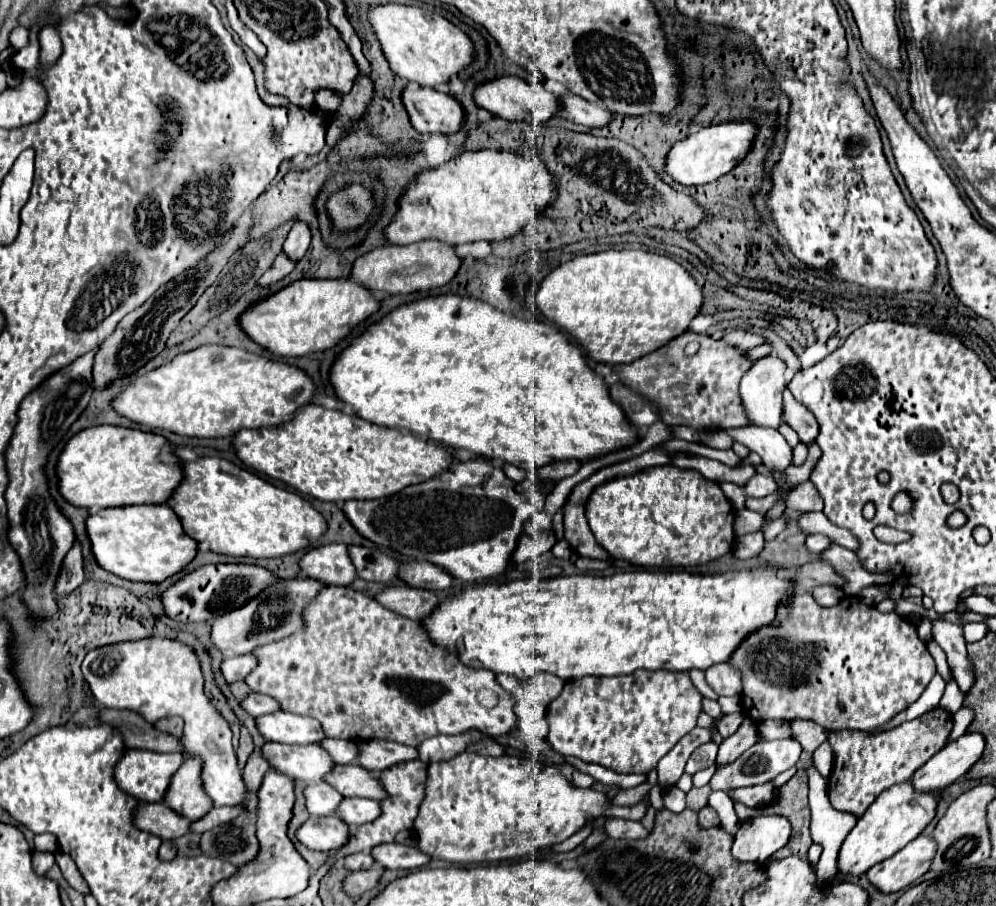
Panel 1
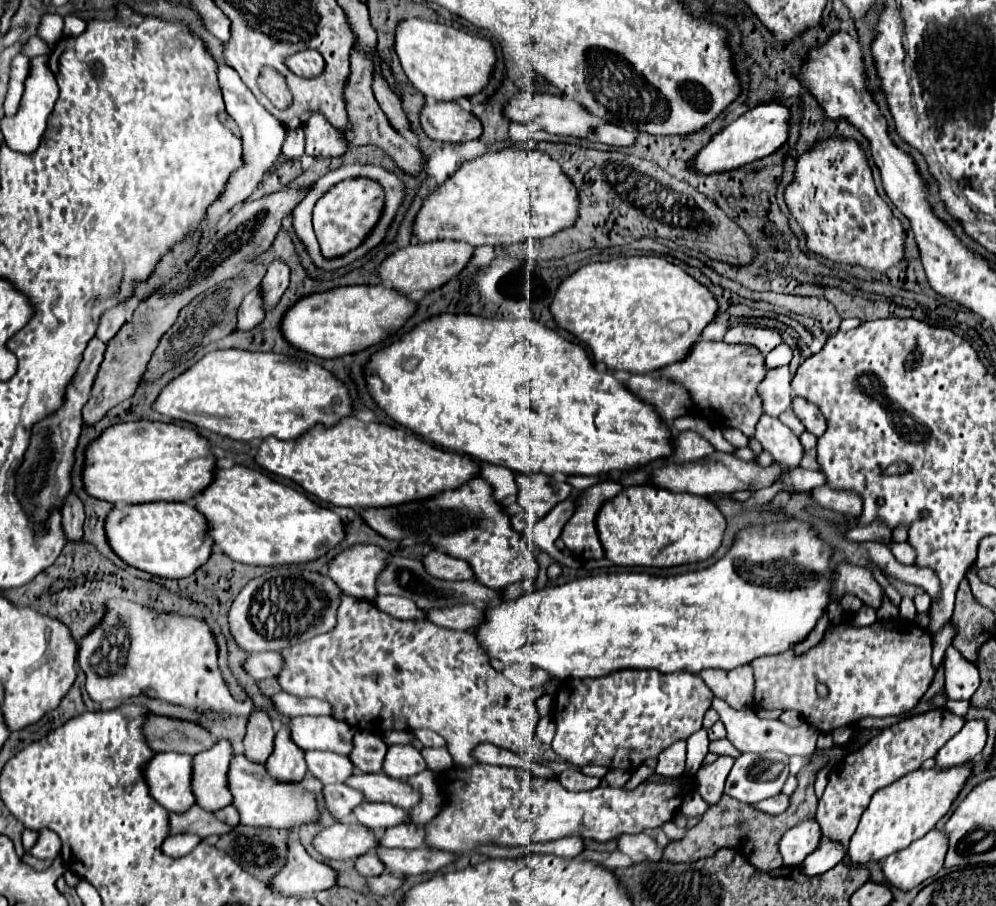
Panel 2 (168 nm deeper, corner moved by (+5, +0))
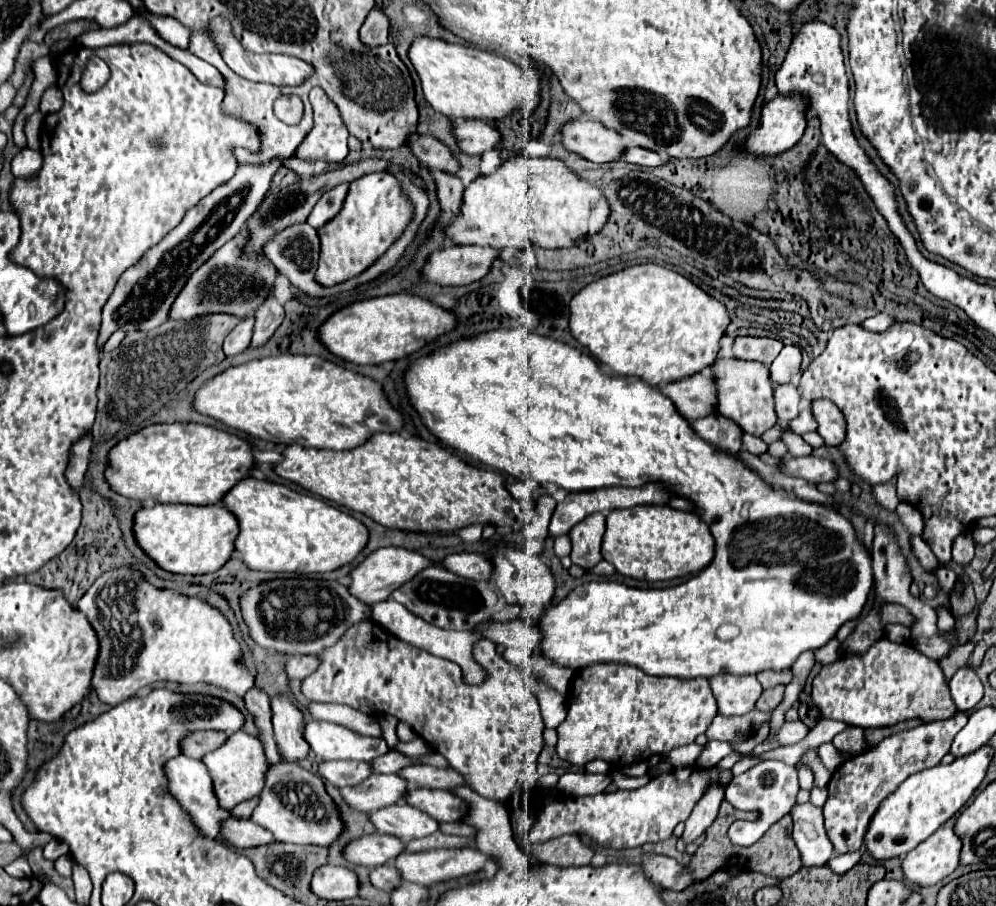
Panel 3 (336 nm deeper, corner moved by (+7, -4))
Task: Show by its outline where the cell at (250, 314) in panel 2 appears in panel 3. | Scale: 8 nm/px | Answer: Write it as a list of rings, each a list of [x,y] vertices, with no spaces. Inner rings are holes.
[[[253,318],[241,320],[235,326],[235,330],[225,338],[225,344],[223,344],[225,356],[235,356],[235,354],[241,354],[243,350],[247,350],[251,334],[253,334]]]

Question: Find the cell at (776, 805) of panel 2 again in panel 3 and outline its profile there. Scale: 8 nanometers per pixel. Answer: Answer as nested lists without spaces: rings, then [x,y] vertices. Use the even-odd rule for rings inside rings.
[[[797,804],[791,810],[793,840],[801,852],[803,866],[823,866],[833,858],[833,844],[823,828],[823,810],[807,804]]]

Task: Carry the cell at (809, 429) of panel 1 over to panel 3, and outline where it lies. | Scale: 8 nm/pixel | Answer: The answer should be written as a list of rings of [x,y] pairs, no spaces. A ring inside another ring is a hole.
[[[815,400],[811,404],[813,416],[819,424],[817,432],[823,436],[827,446],[839,446],[845,440],[845,416],[831,400]]]

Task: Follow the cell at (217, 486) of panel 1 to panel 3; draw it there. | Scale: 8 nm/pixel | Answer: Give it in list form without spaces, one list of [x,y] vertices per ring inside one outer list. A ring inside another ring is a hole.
[[[245,478],[223,502],[239,518],[241,532],[235,550],[253,570],[291,574],[333,572],[351,564],[369,542],[369,530],[357,518],[321,498],[295,492],[283,484]]]

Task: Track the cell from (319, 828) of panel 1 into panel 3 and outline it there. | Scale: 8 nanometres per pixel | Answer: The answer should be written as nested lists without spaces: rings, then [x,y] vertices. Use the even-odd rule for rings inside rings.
[[[375,832],[375,834],[363,836],[347,844],[343,856],[351,864],[363,864],[367,868],[377,868],[377,866],[387,864],[389,860],[395,860],[403,852],[405,852],[405,842],[401,842],[399,838]]]

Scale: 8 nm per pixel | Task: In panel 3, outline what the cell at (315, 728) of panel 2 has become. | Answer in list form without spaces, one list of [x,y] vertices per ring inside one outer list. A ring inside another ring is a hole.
[[[307,722],[305,740],[321,762],[371,762],[387,754],[387,742],[383,738],[369,738],[355,734],[345,726],[333,722]],[[339,754],[339,756],[323,756]]]

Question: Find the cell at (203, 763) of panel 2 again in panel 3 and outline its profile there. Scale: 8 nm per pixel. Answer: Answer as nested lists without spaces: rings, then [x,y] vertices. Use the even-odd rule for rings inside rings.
[[[243,730],[233,732],[223,746],[219,746],[217,750],[205,754],[203,762],[209,768],[209,774],[211,774],[213,786],[215,786],[215,794],[217,794],[217,798],[219,798],[219,802],[225,810],[231,810],[239,802],[261,794],[261,790],[265,786],[267,770],[271,766],[265,758],[261,740],[257,736],[251,736],[251,734],[243,732]]]

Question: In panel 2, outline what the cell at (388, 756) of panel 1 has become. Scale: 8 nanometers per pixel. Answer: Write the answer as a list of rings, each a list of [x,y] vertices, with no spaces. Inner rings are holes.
[[[393,744],[387,748],[385,760],[383,760],[383,772],[391,778],[407,778],[413,776],[421,770],[425,770],[425,760],[421,752],[413,746],[403,746],[403,744]]]

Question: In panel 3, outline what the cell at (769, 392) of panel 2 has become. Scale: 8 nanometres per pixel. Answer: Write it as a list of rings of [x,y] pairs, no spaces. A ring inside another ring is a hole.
[[[781,384],[775,388],[775,410],[779,416],[779,422],[791,422],[799,416],[799,402],[801,394],[793,384]]]

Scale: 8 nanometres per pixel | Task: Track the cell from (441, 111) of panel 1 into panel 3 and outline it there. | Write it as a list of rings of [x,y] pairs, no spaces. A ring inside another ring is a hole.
[[[465,120],[459,124],[453,122],[453,134],[459,148],[471,156],[481,156],[501,142],[501,132],[481,120]]]

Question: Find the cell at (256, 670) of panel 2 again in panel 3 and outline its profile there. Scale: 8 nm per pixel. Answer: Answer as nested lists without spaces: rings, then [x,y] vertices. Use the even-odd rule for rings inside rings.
[[[295,654],[287,660],[285,664],[285,670],[287,670],[287,676],[289,678],[307,678],[309,674],[313,674],[319,666],[319,658],[317,656],[305,656],[305,654]]]

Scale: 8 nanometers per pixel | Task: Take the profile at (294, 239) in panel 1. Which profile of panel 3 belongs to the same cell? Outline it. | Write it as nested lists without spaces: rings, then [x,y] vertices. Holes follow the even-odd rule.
[[[271,294],[257,310],[255,314],[255,328],[253,328],[253,338],[251,338],[251,346],[253,348],[261,348],[265,346],[265,342],[275,334],[275,330],[281,326],[285,318],[283,306],[275,300],[275,296]]]

